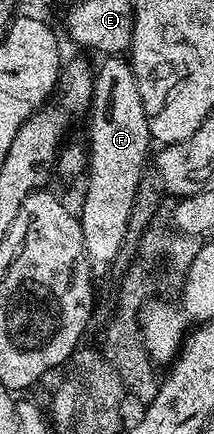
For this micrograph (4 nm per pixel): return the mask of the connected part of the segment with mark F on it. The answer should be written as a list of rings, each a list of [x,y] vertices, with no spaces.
[[[107,56],[100,62],[103,63],[94,71],[91,109],[85,118],[87,191],[83,194],[83,207],[77,210],[83,233],[83,256],[88,270],[95,276],[105,273],[114,264],[127,238],[131,209],[139,194],[139,181],[143,178],[143,165],[149,162],[147,149],[153,146],[130,61],[119,56]]]

